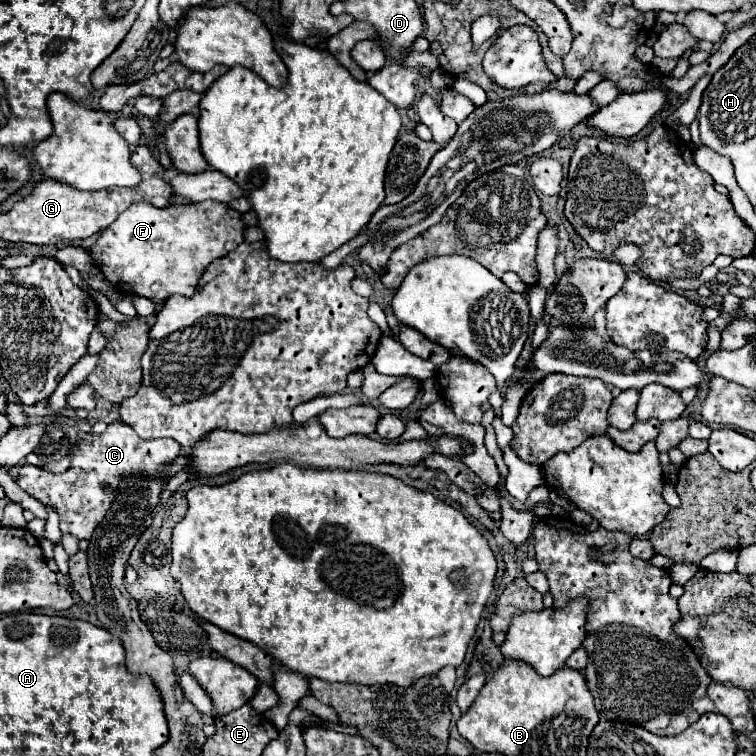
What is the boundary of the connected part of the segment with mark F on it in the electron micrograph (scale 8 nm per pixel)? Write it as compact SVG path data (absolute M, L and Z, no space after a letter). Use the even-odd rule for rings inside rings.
M217 200L167 208L137 202L101 232L87 252L117 292L145 296L161 308L173 294L193 296L207 266L233 252L245 240L245 228L243 214Z

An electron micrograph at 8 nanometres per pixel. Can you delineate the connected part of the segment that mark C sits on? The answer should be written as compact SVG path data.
M109 424L103 434L77 434L75 426L65 428L65 438L77 450L71 456L71 464L63 474L51 474L37 466L21 466L17 484L41 504L51 506L59 514L61 532L73 534L77 540L91 540L95 526L103 520L113 496L117 494L117 484L131 472L161 472L171 460L179 456L179 444L163 440L141 440L127 424Z

